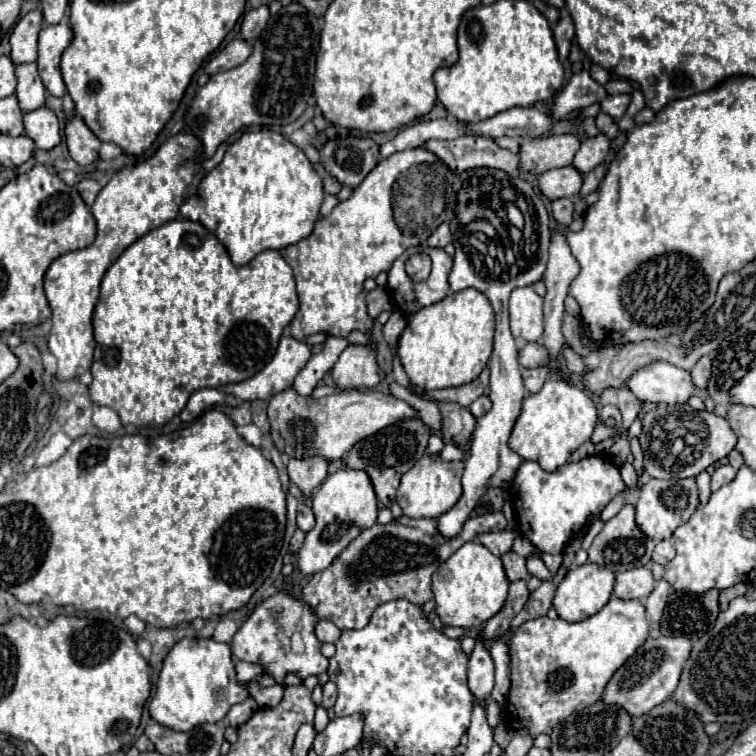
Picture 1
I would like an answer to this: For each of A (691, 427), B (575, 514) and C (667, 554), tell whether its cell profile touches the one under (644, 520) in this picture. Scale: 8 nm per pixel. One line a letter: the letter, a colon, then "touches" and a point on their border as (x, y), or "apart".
A: touches (666, 478)
B: apart
C: touches (663, 539)

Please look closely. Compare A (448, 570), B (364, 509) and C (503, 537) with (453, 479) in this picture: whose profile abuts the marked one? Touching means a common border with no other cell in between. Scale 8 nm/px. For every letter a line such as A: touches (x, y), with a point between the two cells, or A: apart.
A: apart
B: apart
C: apart

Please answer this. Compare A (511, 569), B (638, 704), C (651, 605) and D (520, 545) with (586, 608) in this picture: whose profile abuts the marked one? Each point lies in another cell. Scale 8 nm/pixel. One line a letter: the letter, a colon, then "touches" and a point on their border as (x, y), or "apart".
A: apart
B: apart
C: apart
D: apart

